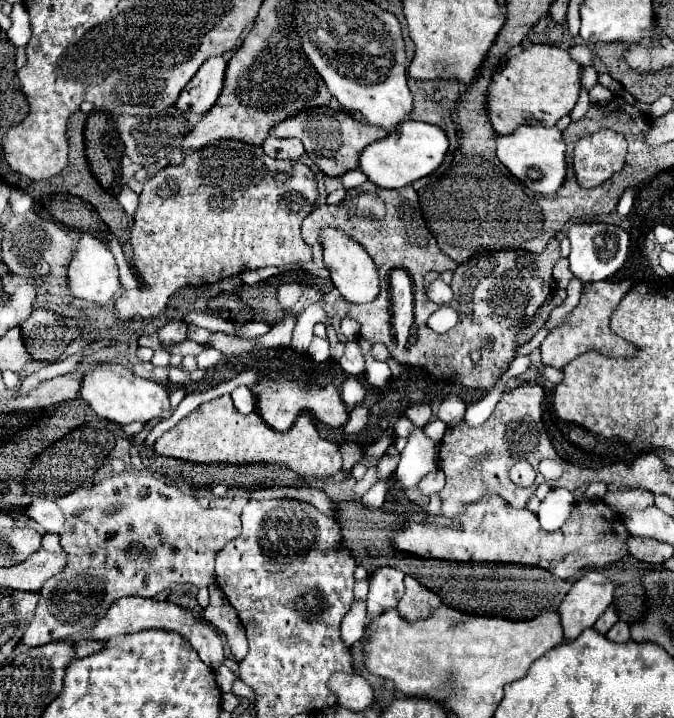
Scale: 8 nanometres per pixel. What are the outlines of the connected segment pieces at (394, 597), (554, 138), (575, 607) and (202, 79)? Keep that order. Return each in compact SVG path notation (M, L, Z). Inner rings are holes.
M380 566L370 578L370 592L366 598L368 622L382 610L396 608L402 594L404 594L404 572L390 566Z
M522 124L514 134L498 136L496 138L496 156L498 160L532 192L538 194L552 194L560 188L566 178L566 146L562 142L562 132L552 126L530 126Z
M588 570L576 580L560 604L560 622L566 640L578 638L614 600L614 582L608 580L600 570Z
M222 56L208 58L198 74L190 80L190 84L182 90L176 106L180 110L190 110L198 114L210 110L210 106L214 106L214 102L218 100L218 94L222 94L226 66L228 62Z

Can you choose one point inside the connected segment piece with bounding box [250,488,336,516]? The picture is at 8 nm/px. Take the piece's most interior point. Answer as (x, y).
(319, 498)

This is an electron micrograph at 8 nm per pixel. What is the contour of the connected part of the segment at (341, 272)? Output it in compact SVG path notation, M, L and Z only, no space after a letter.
M326 226L320 230L320 244L324 250L324 264L330 270L330 278L334 286L340 290L344 300L348 302L370 302L378 296L380 282L378 282L378 270L372 262L372 258L366 254L364 246L354 242L342 228Z

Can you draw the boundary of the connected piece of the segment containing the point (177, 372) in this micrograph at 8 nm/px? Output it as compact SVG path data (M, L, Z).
M172 368L170 374L168 374L168 378L170 378L170 382L180 384L180 386L190 386L190 384L192 384L190 376L188 376L184 370L180 370L180 368Z

